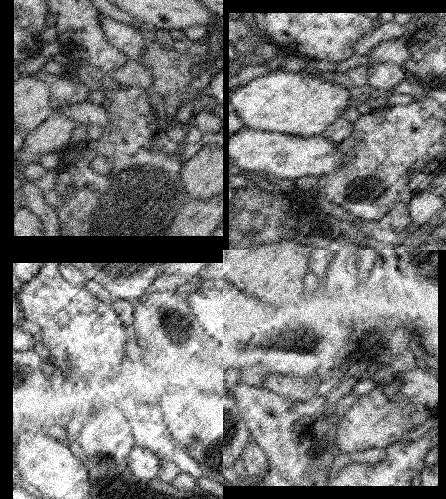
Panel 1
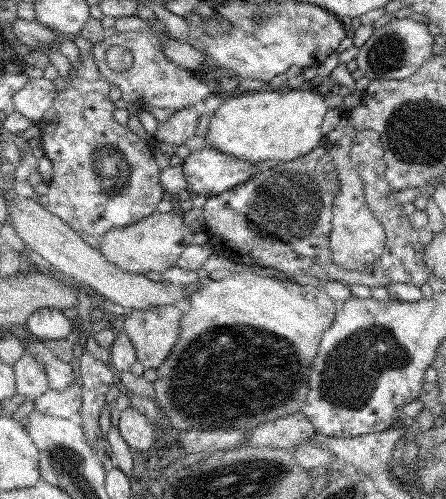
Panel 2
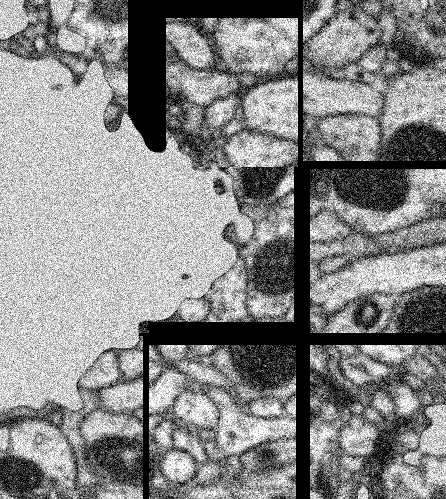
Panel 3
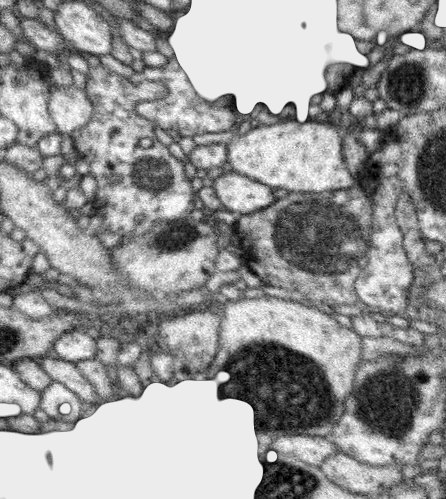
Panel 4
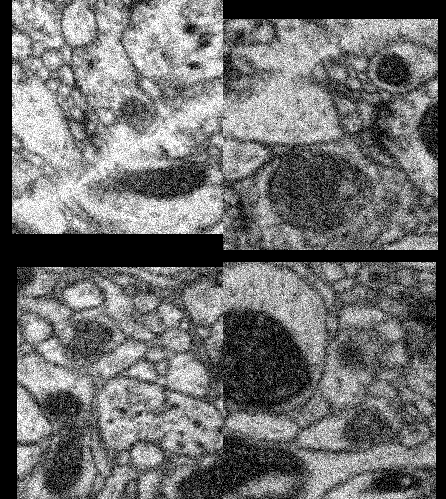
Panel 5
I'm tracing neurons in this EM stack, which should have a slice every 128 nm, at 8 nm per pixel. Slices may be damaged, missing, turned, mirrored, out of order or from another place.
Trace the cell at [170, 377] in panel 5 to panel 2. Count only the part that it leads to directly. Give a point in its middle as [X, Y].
[138, 433]

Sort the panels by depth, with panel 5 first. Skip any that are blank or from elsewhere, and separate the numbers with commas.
5, 4, 2, 3, 1

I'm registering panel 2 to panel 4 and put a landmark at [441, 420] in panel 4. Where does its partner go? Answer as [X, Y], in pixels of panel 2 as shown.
[402, 384]

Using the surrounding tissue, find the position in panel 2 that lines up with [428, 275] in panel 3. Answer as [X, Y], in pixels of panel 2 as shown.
[381, 480]

